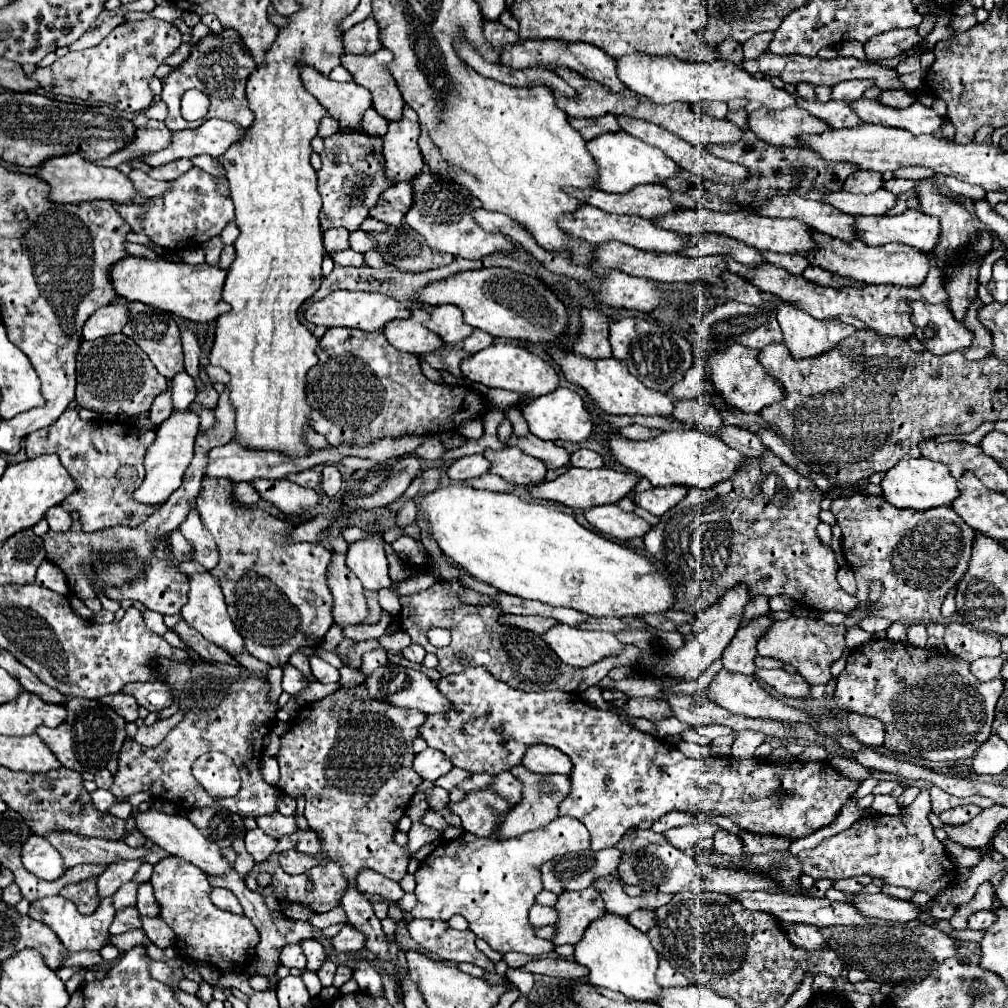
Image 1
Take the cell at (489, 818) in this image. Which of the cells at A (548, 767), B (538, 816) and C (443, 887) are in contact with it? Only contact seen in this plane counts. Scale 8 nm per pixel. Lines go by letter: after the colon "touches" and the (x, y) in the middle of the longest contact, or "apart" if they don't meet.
A: apart
B: touches (502, 817)
C: touches (480, 835)

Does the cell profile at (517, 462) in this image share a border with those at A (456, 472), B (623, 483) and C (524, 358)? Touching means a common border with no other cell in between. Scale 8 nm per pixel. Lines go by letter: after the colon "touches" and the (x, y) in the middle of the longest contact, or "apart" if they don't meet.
A: touches (487, 461)
B: touches (536, 483)
C: apart

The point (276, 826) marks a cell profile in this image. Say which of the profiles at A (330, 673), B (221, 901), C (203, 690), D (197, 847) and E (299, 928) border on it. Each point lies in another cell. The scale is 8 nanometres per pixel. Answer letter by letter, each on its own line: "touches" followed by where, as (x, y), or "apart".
A: apart
B: apart
C: touches (265, 813)
D: apart
E: apart

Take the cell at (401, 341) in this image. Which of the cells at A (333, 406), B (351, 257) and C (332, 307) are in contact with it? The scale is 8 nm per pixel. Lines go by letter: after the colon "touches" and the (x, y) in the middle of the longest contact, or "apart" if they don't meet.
A: touches (396, 347)
B: apart
C: touches (396, 319)

